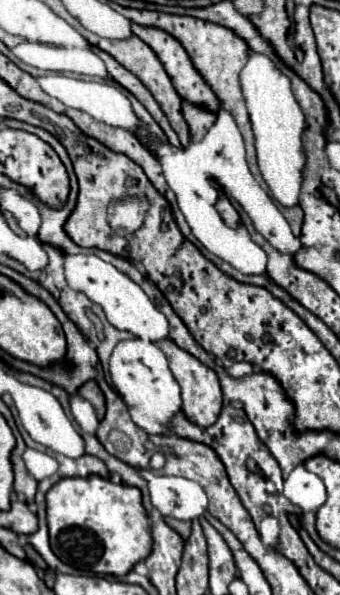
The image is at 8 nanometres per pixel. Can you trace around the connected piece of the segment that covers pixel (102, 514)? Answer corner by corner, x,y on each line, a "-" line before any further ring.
100,476
62,478
48,490
46,502
50,546
72,568
92,574
124,576
152,552
150,522
142,506
142,494
134,486
114,484

